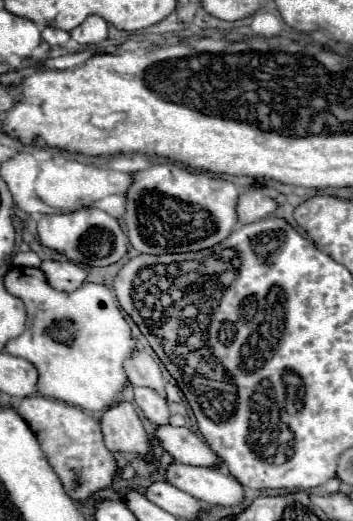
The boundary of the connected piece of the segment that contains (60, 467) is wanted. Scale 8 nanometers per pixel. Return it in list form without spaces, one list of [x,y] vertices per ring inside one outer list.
[[[41,396],[25,398],[17,408],[17,412],[35,432],[43,452],[49,458],[49,464],[55,468],[65,492],[71,498],[75,500],[89,498],[99,488],[111,484],[113,476],[117,474],[117,464],[113,454],[103,444],[99,422],[93,416],[89,416],[85,410],[77,406],[69,406],[59,400],[41,398]]]

